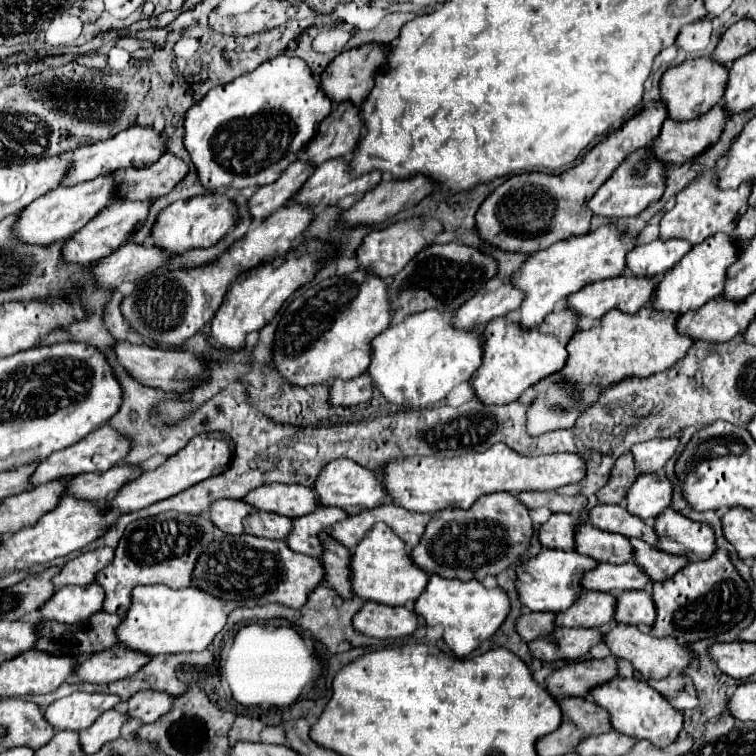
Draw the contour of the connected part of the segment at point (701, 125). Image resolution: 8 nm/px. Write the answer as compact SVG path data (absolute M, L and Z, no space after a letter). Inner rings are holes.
M716 104L706 114L694 120L672 120L668 118L662 126L660 136L654 140L654 152L658 158L670 164L684 164L706 148L714 146L724 132L726 112Z

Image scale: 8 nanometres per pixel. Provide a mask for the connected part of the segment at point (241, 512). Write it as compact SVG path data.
M218 500L210 506L210 520L226 534L242 534L242 518L254 508L242 500Z

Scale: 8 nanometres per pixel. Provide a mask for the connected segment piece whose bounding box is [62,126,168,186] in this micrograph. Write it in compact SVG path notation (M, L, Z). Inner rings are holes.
M130 126L128 130L118 132L116 136L108 138L108 140L102 140L102 142L96 142L90 146L82 146L72 152L72 168L68 170L66 178L62 180L62 186L74 186L78 182L96 178L98 174L110 174L118 168L150 166L166 152L166 142L168 142L168 136L162 132L156 132L152 126Z

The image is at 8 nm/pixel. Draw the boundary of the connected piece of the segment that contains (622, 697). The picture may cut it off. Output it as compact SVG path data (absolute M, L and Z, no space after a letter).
M614 676L610 682L596 686L590 690L588 698L608 710L610 714L610 724L616 732L638 738L638 740L650 740L658 746L668 746L672 744L680 730L682 730L682 714L674 710L664 696L660 696L648 682L638 680L638 678L622 678Z

